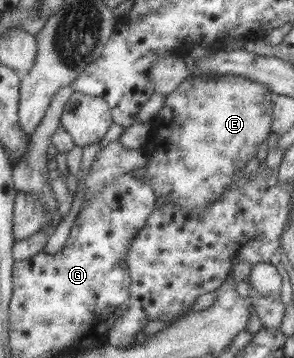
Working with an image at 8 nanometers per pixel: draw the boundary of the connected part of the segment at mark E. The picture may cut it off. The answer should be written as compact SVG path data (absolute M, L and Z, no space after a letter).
M232 74L214 75L208 76L207 79L204 75L190 75L187 79L182 80L172 92L164 95L164 103L157 112L157 115L162 122L168 122L168 124L152 124L152 128L150 128L150 136L158 139L148 139L141 146L141 149L145 150L145 154L147 154L146 164L144 166L144 176L141 178L147 182L147 185L151 188L153 194L160 196L165 204L175 204L175 206L178 206L182 211L186 211L186 213L194 213L194 211L200 213L200 211L202 211L203 208L206 208L211 202L224 196L224 193L229 189L230 182L232 182L234 172L240 170L240 168L245 166L248 160L254 158L258 146L260 146L260 144L262 144L262 142L264 142L271 134L273 97L274 94L271 93L270 88L242 76Z

